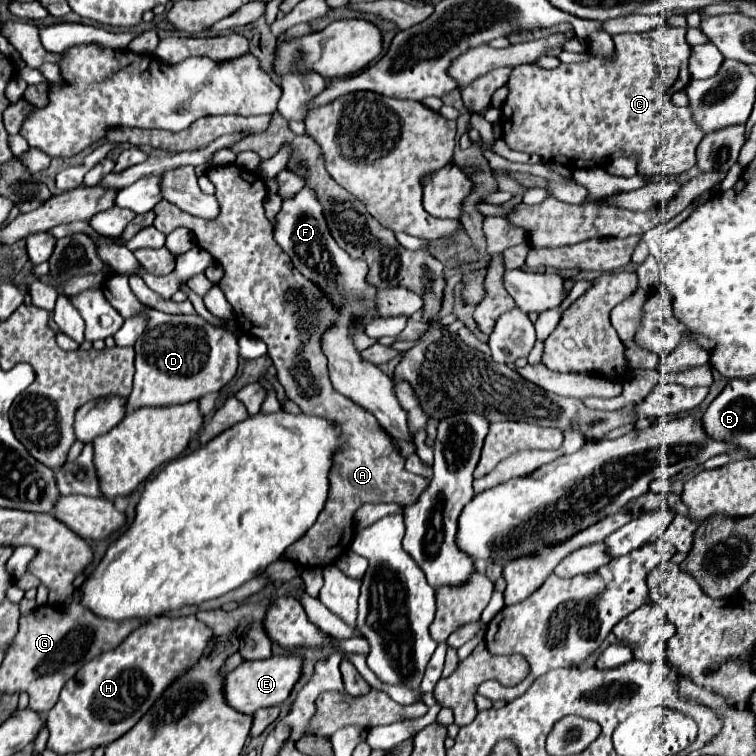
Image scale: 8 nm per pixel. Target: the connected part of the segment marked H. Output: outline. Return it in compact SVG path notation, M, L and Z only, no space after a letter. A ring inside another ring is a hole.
M196 615L186 617L160 617L152 619L152 623L140 625L132 631L114 651L102 653L100 657L86 663L62 689L58 703L46 713L50 739L48 747L58 755L96 749L98 745L108 745L128 733L144 715L146 711L160 699L162 691L168 689L180 675L186 675L204 655L208 641L214 637L214 631L196 619Z

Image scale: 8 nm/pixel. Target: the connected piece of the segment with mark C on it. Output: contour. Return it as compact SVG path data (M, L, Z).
M654 27L650 31L644 33L620 33L620 35L612 35L614 43L616 43L616 55L610 61L602 61L598 57L594 57L588 63L570 63L570 65L558 65L556 69L542 69L538 65L520 65L512 69L512 75L506 83L508 87L508 97L502 105L502 131L504 131L504 141L508 147L516 149L516 151L524 151L524 153L536 153L540 155L544 161L550 163L560 163L568 169L584 169L584 167L600 167L616 157L638 157L638 173L652 177L652 175L660 175L660 177L668 177L668 175L678 175L686 169L690 169L692 165L696 165L696 147L702 141L704 133L692 123L692 113L686 107L676 107L672 103L672 95L680 89L684 89L690 83L690 73L688 73L688 57L690 57L690 45L686 43L686 27Z

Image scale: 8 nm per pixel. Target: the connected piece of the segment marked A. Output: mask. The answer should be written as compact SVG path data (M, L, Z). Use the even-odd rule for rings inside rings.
M238 165L210 167L208 179L214 183L216 199L220 203L220 215L216 219L192 217L192 215L180 211L176 205L162 199L154 207L154 211L156 211L154 227L166 235L178 227L186 227L194 233L196 245L200 249L208 251L224 269L224 277L220 279L218 287L222 289L228 303L232 305L236 321L240 323L238 325L240 331L246 335L254 335L268 345L268 357L272 359L274 367L278 369L278 381L282 383L286 397L290 401L294 401L302 409L302 413L330 419L330 421L334 421L338 431L344 433L344 443L338 447L338 451L334 453L334 459L332 459L330 491L328 491L328 501L324 505L324 511L320 511L320 519L316 519L316 523L308 529L308 535L304 535L304 539L298 539L286 551L288 559L294 563L300 563L304 567L326 567L326 565L332 565L340 555L344 555L350 549L352 535L354 535L354 525L352 525L354 511L362 503L368 503L368 501L390 503L390 501L394 501L394 503L406 507L406 505L414 503L418 499L418 495L428 487L428 479L404 471L404 459L398 455L396 447L392 447L392 441L386 435L386 431L384 429L380 431L380 423L376 421L376 417L372 413L368 413L366 409L362 409L360 405L352 403L348 397L334 391L334 387L328 379L328 367L326 367L328 361L326 361L326 355L322 351L320 339L322 339L324 331L328 331L328 327L338 321L340 309L336 309L332 305L332 301L328 301L328 297L316 287L316 283L312 283L310 279L300 275L300 271L296 271L296 267L292 267L290 257L274 241L272 223L264 215L264 201L266 201L264 181L258 177L258 185L252 185L256 181L254 173L250 173Z

